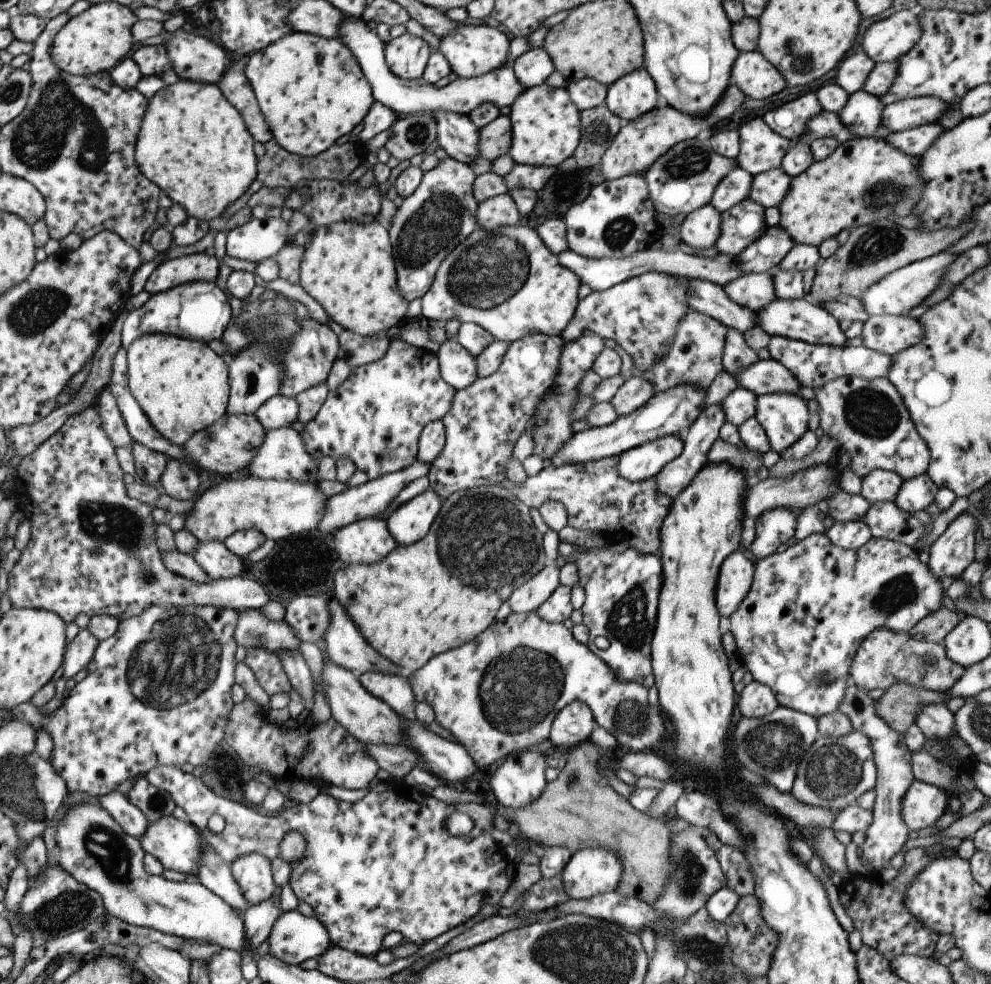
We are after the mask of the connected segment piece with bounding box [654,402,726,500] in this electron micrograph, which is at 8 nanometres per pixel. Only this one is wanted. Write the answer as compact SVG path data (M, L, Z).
M711 404L704 408L699 416L693 421L680 435L683 443L682 453L677 458L674 458L669 464L663 466L661 470L654 476L656 482L656 489L658 493L666 494L673 500L680 490L691 482L692 476L706 464L707 460L704 454L707 454L709 447L713 441L718 437L717 430L723 422L725 422L725 415L719 408L719 404Z

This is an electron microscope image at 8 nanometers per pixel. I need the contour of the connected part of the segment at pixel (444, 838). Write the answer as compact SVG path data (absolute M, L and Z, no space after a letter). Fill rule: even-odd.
M175 765L154 766L143 776L147 779L149 784L156 786L158 789L163 789L171 795L175 806L177 805L179 808L184 810L187 822L191 823L198 830L201 836L205 837L205 840L216 852L216 855L228 865L236 858L249 853L257 853L271 860L273 857L279 856L278 846L279 841L283 838L283 835L290 830L296 830L299 832L299 834L305 838L305 850L302 857L297 862L291 864L291 876L289 877L288 885L298 901L301 900L301 902L305 902L307 906L312 908L315 913L315 918L326 928L331 944L340 946L342 949L363 956L373 957L379 950L383 949L380 945L381 939L388 932L399 932L403 939L420 946L428 940L431 940L431 938L439 936L439 934L447 932L447 930L453 928L454 926L471 919L475 914L479 913L479 910L481 910L483 906L487 906L487 904L491 904L492 906L499 904L500 898L509 888L509 885L514 880L514 874L517 871L517 865L511 858L510 850L506 848L501 849L489 833L494 816L491 812L489 812L487 807L476 803L459 803L458 805L453 806L446 805L444 802L439 802L433 795L427 795L426 793L419 791L417 785L406 785L400 779L389 778L389 780L385 781L374 781L371 784L370 791L367 795L353 803L335 799L330 795L327 795L325 790L322 788L321 792L310 803L304 805L296 803L295 806L289 806L289 808L283 809L278 814L273 814L272 816L261 816L261 814L255 810L252 810L251 807L243 801L239 800L239 802L233 802L233 800L229 800L219 794L215 794L211 789L208 789L198 777L194 777L191 773L181 771L179 767L176 767ZM452 813L466 814L473 821L471 830L465 836L451 836L447 832L444 822ZM213 814L218 814L224 820L225 825L221 833L212 833L207 829L207 820L209 820L209 816L213 816Z

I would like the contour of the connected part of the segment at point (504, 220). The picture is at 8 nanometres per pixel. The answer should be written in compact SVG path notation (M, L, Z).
M507 193L484 200L476 206L477 227L485 232L501 228L501 226L517 225L519 217L515 203Z

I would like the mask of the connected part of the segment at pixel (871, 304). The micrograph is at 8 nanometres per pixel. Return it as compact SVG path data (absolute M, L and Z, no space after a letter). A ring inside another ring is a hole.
M939 251L931 256L902 266L872 284L861 296L863 308L868 316L907 315L911 308L919 306L931 294L945 275L950 264L957 258L951 251Z

